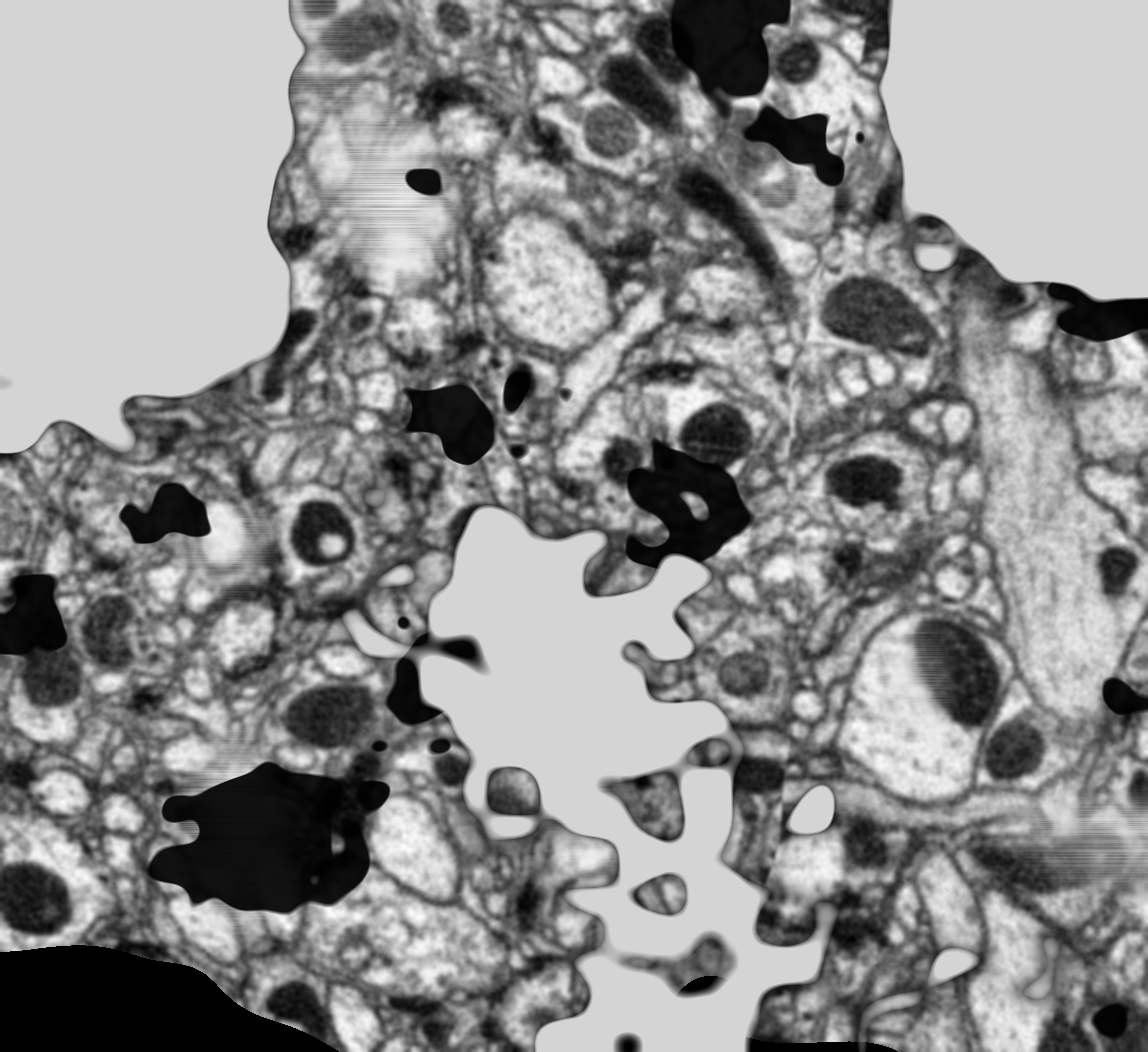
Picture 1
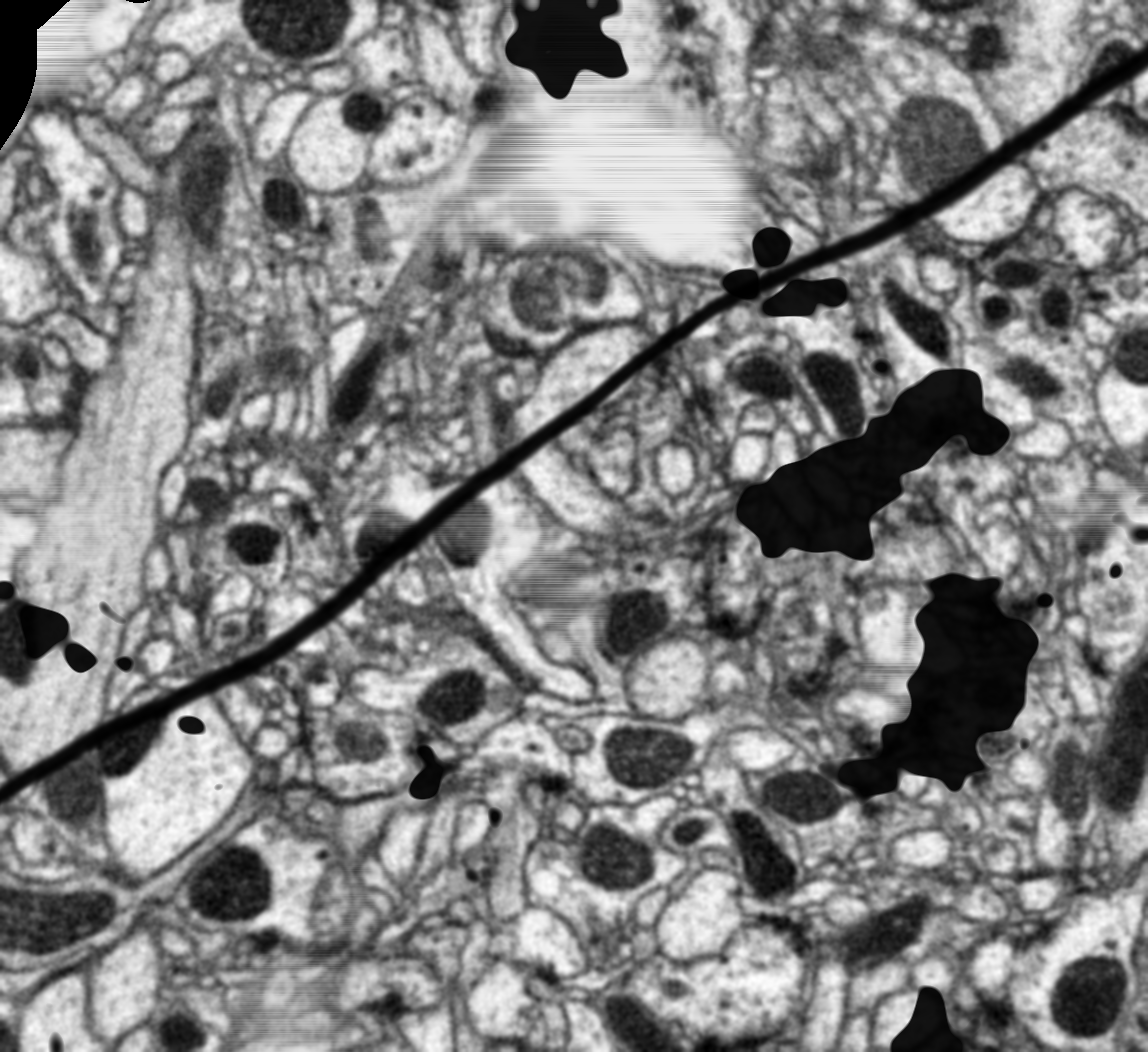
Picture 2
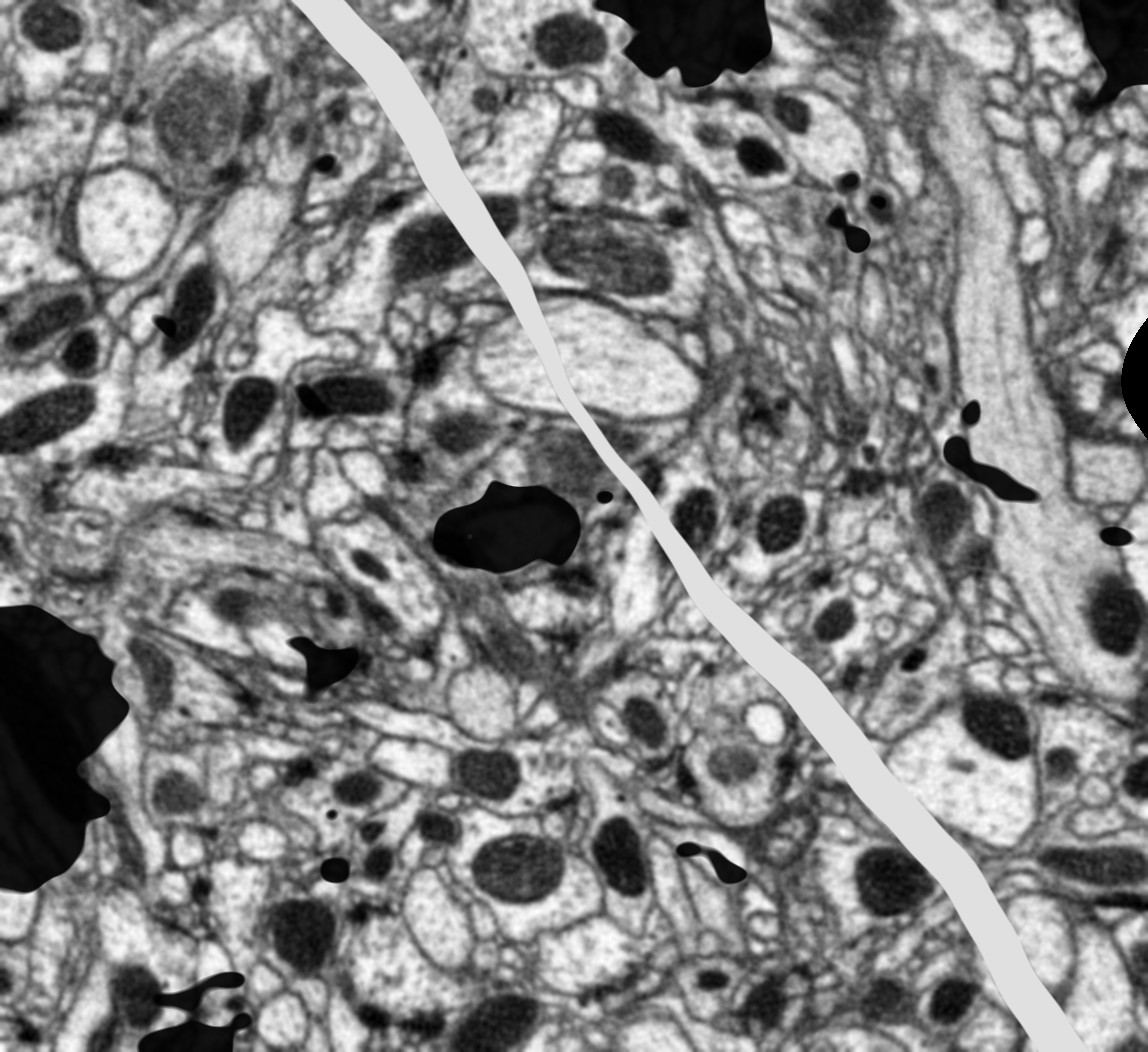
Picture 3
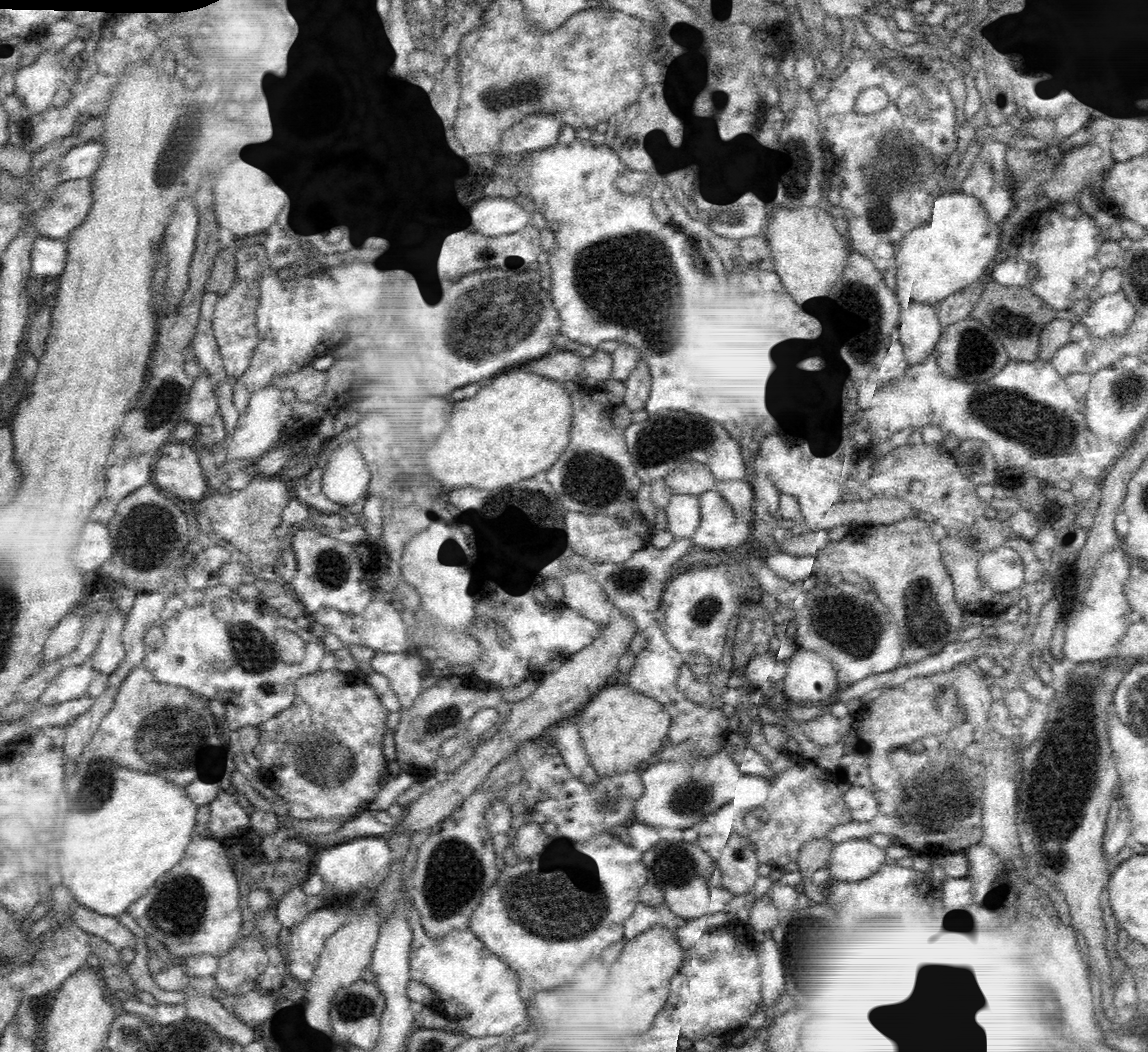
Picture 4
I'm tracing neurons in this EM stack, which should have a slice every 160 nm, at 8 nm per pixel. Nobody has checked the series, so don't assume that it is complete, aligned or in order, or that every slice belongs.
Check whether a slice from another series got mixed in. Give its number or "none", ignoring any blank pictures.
none

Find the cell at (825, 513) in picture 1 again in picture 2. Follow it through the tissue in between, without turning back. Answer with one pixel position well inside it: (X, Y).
(307, 556)

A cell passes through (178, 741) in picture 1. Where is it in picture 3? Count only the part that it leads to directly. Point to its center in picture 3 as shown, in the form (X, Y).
(260, 840)

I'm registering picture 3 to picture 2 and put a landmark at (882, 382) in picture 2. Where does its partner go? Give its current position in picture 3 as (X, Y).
(202, 417)

